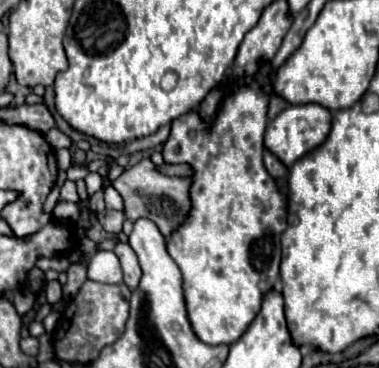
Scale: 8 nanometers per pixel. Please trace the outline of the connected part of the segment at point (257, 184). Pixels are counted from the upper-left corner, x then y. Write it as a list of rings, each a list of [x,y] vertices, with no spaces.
[[[266,64],[252,86],[234,88],[220,104],[220,110],[212,126],[206,128],[198,112],[190,112],[172,122],[170,138],[164,142],[162,154],[168,164],[186,162],[196,170],[192,190],[190,190],[192,212],[188,214],[186,222],[168,238],[168,252],[172,260],[178,264],[178,268],[182,270],[190,324],[196,336],[210,346],[218,346],[218,344],[230,346],[244,334],[244,330],[260,312],[264,296],[270,290],[274,290],[280,272],[278,270],[280,236],[286,230],[286,208],[284,208],[286,196],[278,190],[274,178],[266,172],[262,162],[262,150],[264,150],[262,140],[266,130],[266,110],[268,110],[268,96],[270,96],[268,72],[270,66]]]

